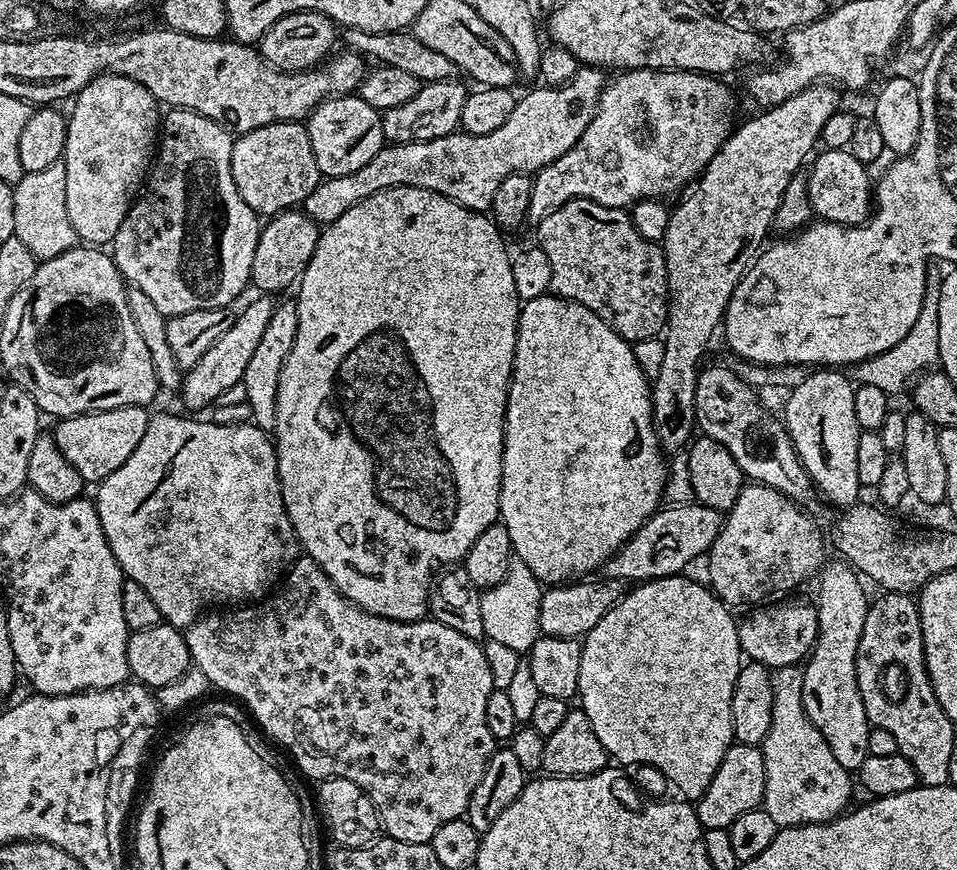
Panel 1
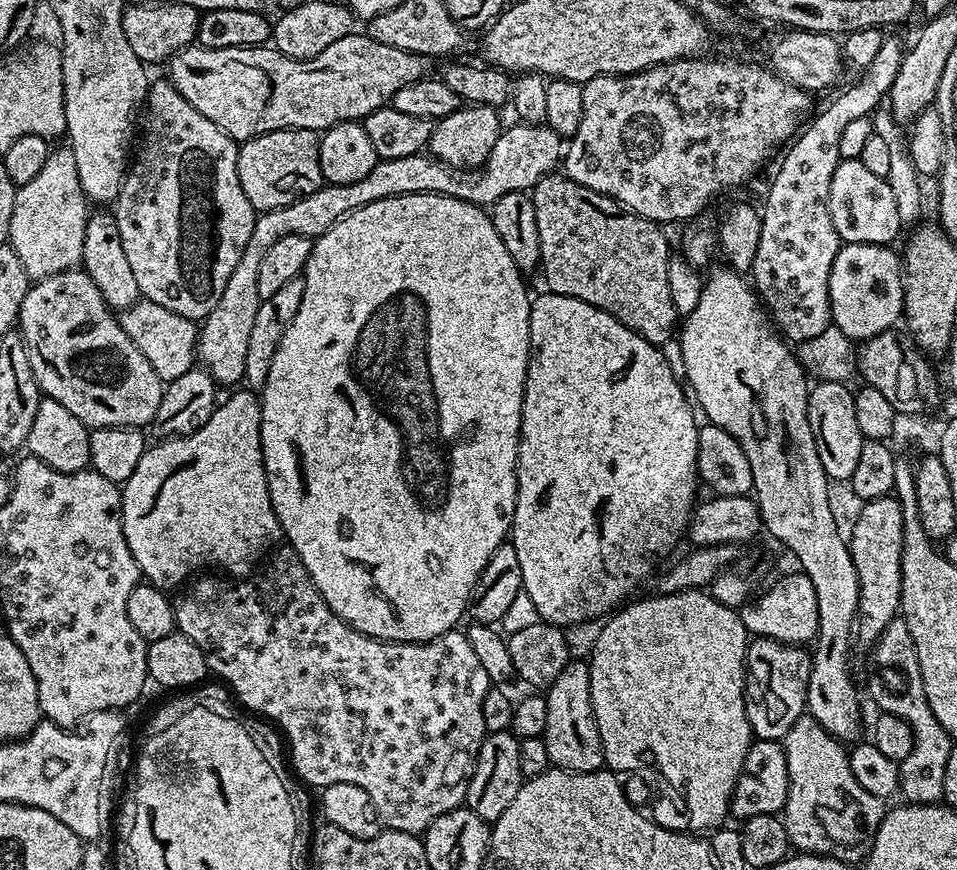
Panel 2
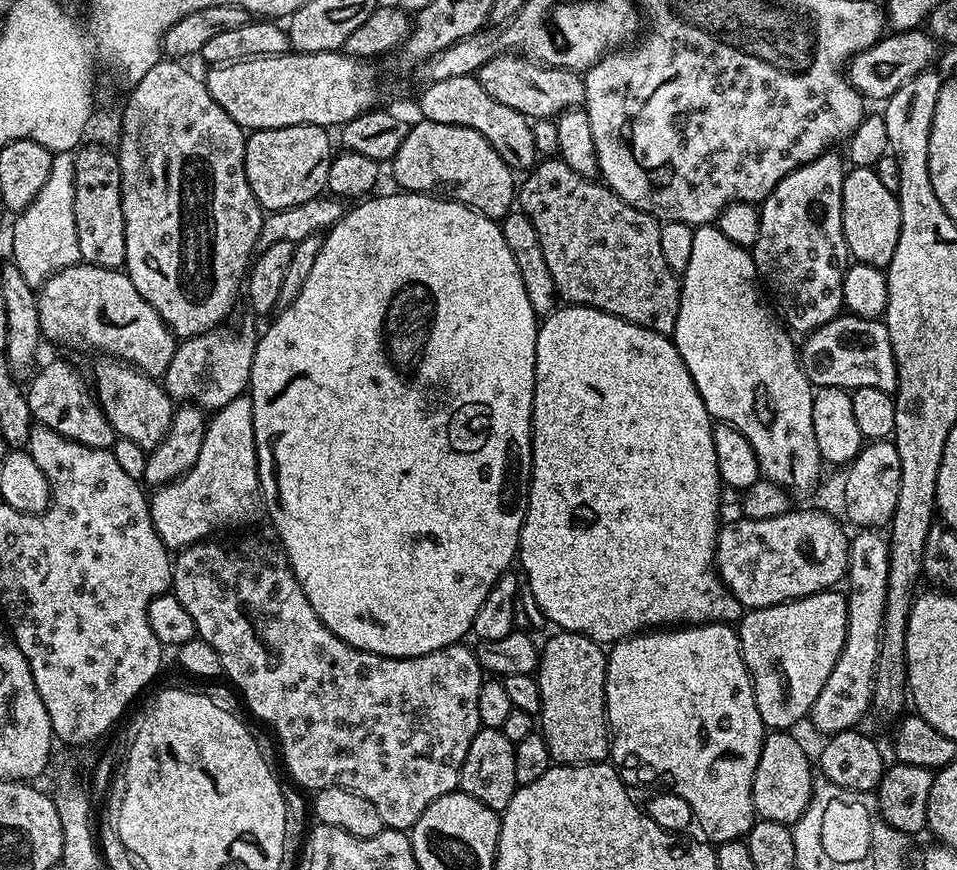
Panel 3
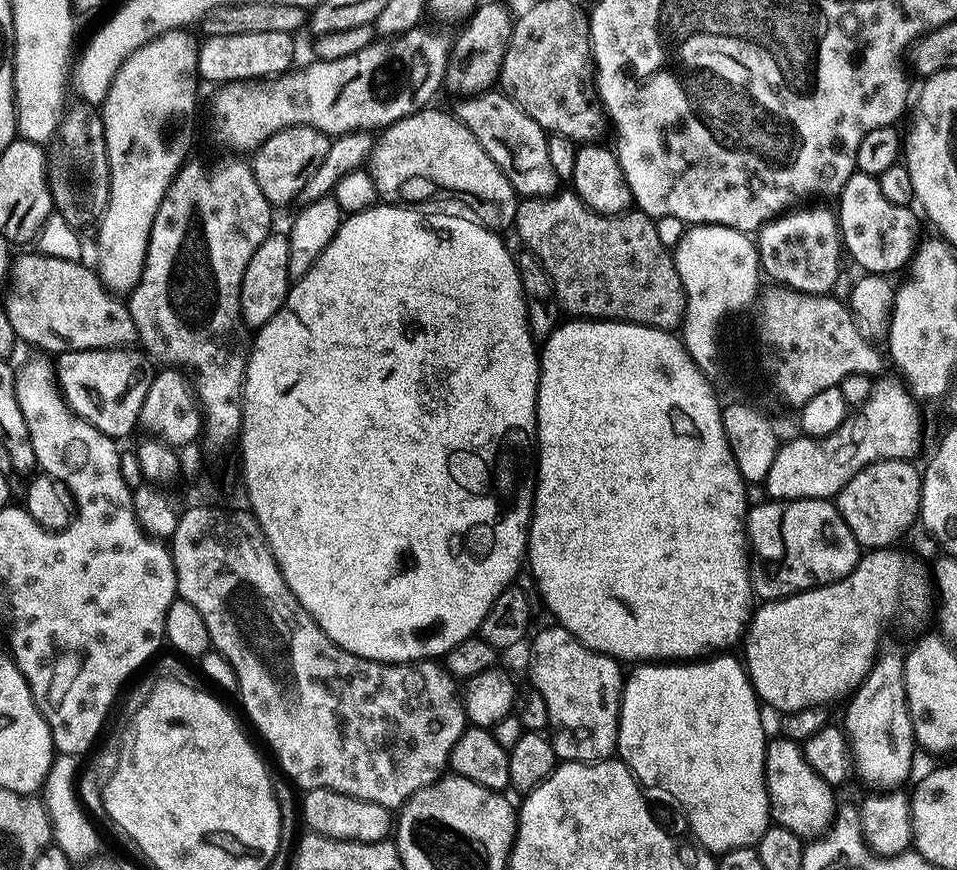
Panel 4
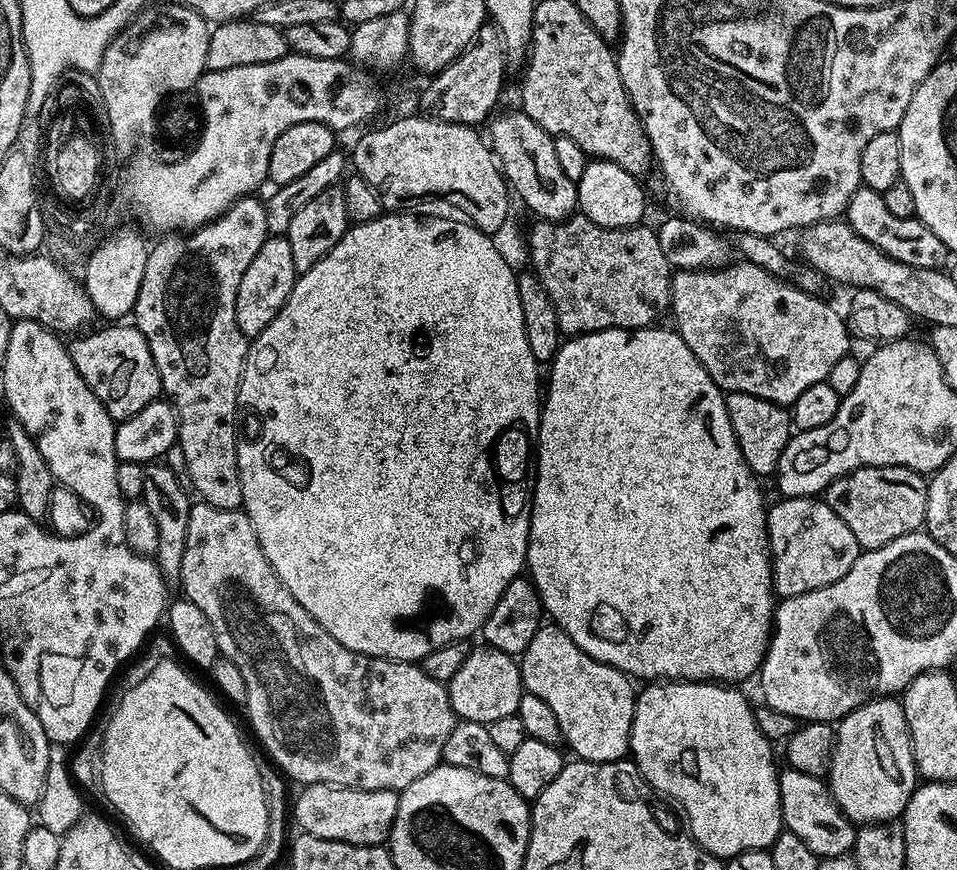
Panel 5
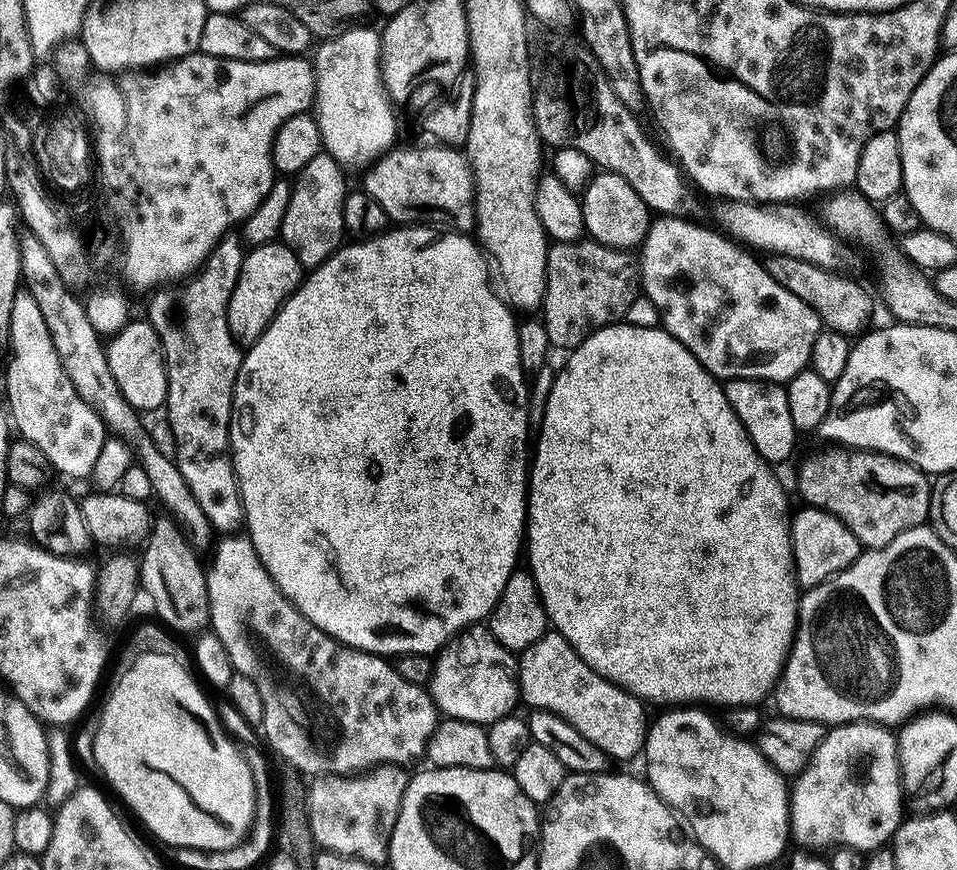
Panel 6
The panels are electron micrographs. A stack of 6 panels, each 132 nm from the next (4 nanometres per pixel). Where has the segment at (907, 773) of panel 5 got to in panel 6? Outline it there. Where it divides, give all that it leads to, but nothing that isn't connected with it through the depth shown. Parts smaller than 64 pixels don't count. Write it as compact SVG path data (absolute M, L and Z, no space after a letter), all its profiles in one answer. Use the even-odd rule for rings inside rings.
M854 720L851 724L838 724L829 727L825 731L824 737L820 739L820 745L812 752L808 760L808 765L803 768L795 777L794 783L790 788L790 832L794 837L795 843L800 846L816 846L812 844L828 844L832 842L834 846L843 846L853 849L857 853L871 853L873 850L887 845L892 839L892 835L900 829L900 821L905 815L904 795L905 789L902 787L902 777L900 775L900 760L896 756L896 736L893 735L885 725L871 720Z

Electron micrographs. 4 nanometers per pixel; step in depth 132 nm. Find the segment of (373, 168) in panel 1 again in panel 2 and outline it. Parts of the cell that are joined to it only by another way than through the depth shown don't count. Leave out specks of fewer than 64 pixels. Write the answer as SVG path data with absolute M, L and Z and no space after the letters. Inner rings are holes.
M516 122L513 128L505 127L501 131L483 168L451 168L431 154L377 159L374 170L370 170L370 174L366 174L366 178L358 182L325 183L323 188L314 190L314 194L306 194L298 198L298 202L290 202L290 206L259 213L254 222L254 230L250 230L250 242L246 242L246 250L242 250L238 266L234 266L234 271L230 273L226 287L222 289L222 298L218 298L218 306L214 306L214 310L210 310L210 314L199 325L196 354L203 370L220 386L239 385L243 381L246 350L250 347L250 329L254 327L254 318L258 315L261 301L258 294L258 269L262 266L262 257L270 251L274 242L278 242L278 238L286 238L290 234L309 238L321 236L342 217L349 216L351 212L370 202L406 194L437 192L439 196L453 196L477 206L491 206L498 198L502 198L502 194L528 192L543 176L549 175L555 169L552 167L555 164L557 167L561 160L562 137L559 134L544 124Z

